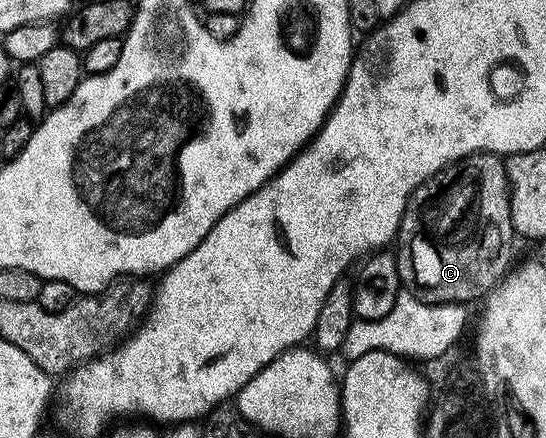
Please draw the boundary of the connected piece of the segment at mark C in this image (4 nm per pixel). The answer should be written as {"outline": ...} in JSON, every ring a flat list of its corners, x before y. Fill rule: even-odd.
{"outline":[[483,151,477,155,467,155,465,159,460,159,456,163,451,163,449,167,443,167,438,173,434,173,417,190,415,196,406,205,404,216,400,222,398,232,398,244,400,251,396,255,396,264,400,269,401,284,416,282,415,290,419,298,426,303,462,303,472,305,472,302,483,300,504,279,509,270,508,259,504,256,504,250,508,247,508,242,514,239,512,222,510,221,510,205,508,204,508,174,504,172,505,160,499,155,489,155]]}

